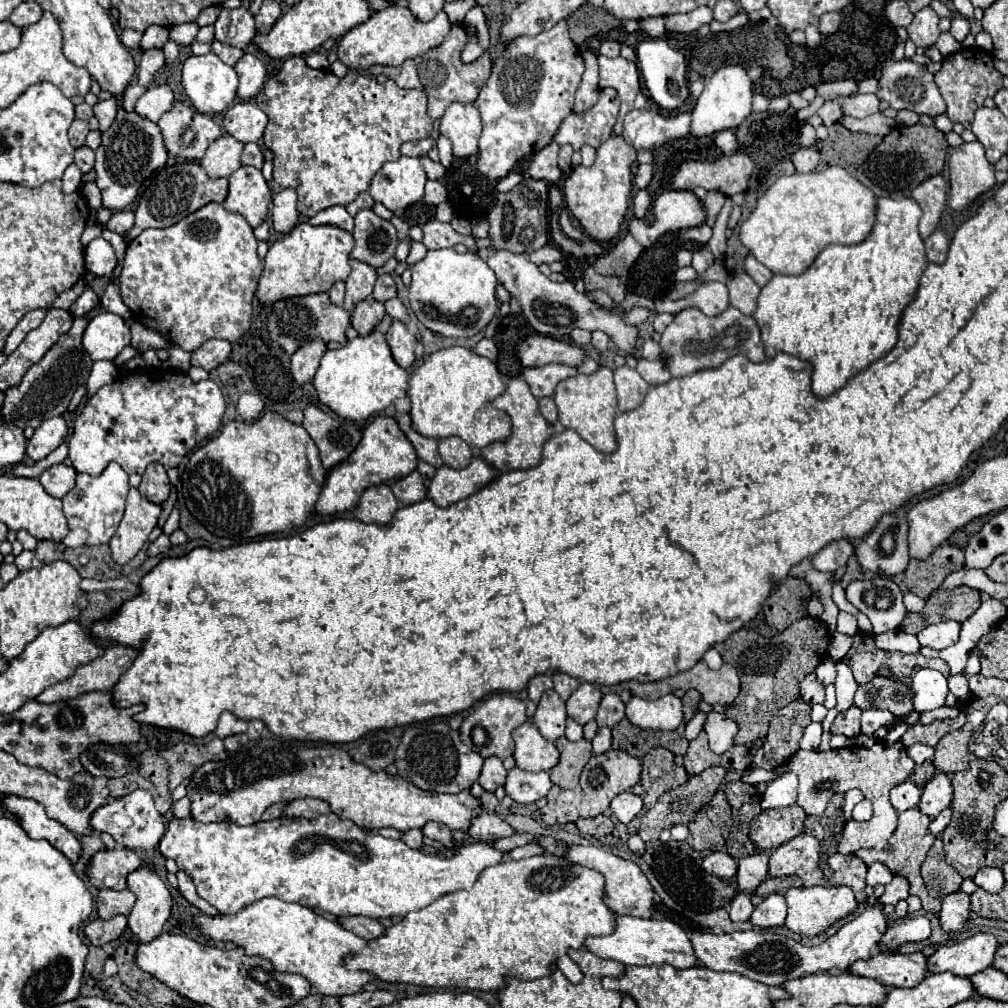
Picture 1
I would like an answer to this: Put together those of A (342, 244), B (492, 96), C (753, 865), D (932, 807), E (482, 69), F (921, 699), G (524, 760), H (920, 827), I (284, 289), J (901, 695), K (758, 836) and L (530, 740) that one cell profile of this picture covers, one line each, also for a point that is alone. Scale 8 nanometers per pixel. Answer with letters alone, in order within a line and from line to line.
A I
B
C
D
E
F
G L
H
J
K

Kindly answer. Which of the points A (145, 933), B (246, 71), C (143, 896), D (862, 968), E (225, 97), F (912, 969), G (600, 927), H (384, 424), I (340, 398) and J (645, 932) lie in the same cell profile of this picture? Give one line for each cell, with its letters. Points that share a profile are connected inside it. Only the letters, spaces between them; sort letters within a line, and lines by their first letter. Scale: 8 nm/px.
A C
B
D F
E
G
H
I
J

